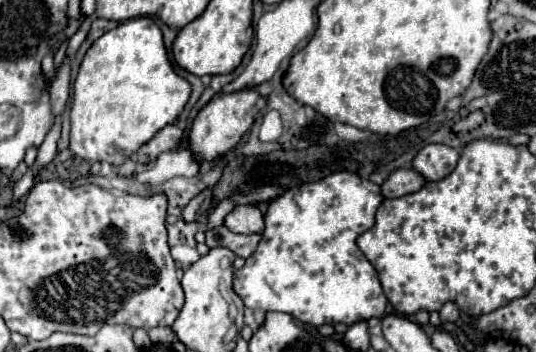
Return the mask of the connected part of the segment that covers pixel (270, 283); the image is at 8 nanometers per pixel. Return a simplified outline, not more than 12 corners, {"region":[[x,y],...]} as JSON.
{"region":[[353,172],[269,202],[233,290],[263,326],[381,318],[355,244],[379,186]]}

